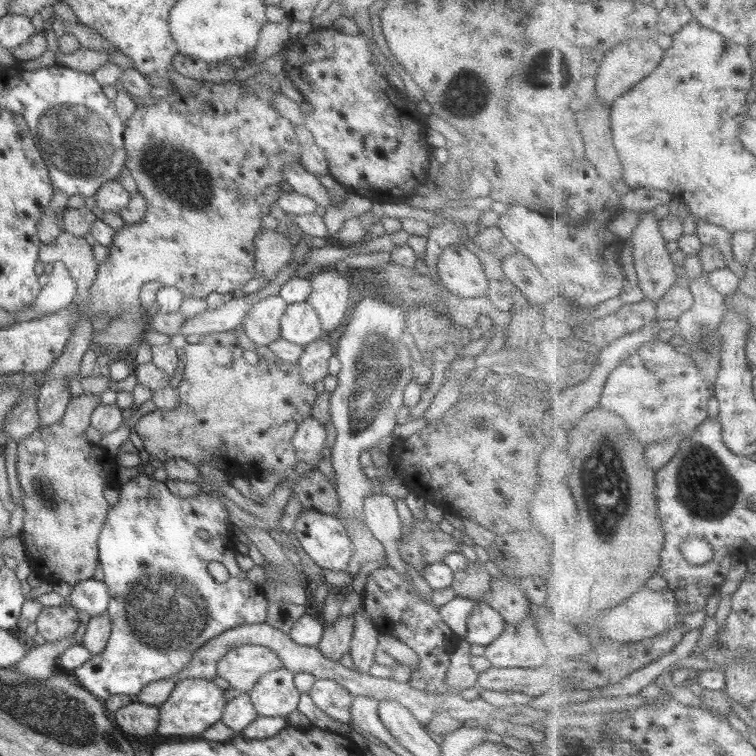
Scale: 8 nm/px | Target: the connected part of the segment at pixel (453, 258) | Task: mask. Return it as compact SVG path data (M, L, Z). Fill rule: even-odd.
M464 245L444 247L438 256L436 270L447 290L460 298L484 297L489 290L480 259Z

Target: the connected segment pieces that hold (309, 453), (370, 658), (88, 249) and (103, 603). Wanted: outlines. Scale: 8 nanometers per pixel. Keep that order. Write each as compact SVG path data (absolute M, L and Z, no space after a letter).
M312 416L306 417L296 429L294 436L291 438L292 446L296 449L297 460L304 460L306 464L312 464L313 470L318 470L318 463L322 460L322 448L326 444L326 429L324 424Z
M363 603L361 608L354 614L354 633L352 633L352 638L350 641L350 656L353 660L353 668L360 674L366 674L369 671L370 666L375 663L374 661L374 651L378 648L377 636L379 635L378 627L374 626L370 619L365 618L366 613L363 608Z
M62 230L53 244L40 244L38 259L43 264L59 261L67 266L70 277L78 284L78 288L76 296L66 309L71 312L86 312L92 283L99 267L93 246L84 237Z
M86 579L73 586L67 600L72 603L72 608L86 612L90 618L96 618L107 612L110 593L104 581Z

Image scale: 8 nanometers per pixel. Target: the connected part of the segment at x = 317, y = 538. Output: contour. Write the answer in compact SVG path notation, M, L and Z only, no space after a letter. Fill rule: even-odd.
M303 510L291 534L321 569L345 571L352 560L352 541L343 522L335 516Z

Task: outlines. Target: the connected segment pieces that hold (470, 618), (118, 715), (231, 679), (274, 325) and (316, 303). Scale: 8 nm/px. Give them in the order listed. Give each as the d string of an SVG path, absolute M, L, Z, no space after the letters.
M480 601L479 605L465 617L467 632L464 640L470 644L487 647L504 633L507 623L500 613L489 604Z
M130 702L114 713L116 726L130 736L152 736L159 725L159 707Z
M247 644L222 656L217 662L217 676L227 680L230 687L249 693L261 676L282 668L280 657L268 647Z
M280 295L255 302L243 319L245 335L257 346L268 346L278 340L281 337L280 321L288 305Z
M335 269L320 271L308 279L312 292L307 303L318 313L321 327L328 335L345 321L351 284L347 277L342 277Z

